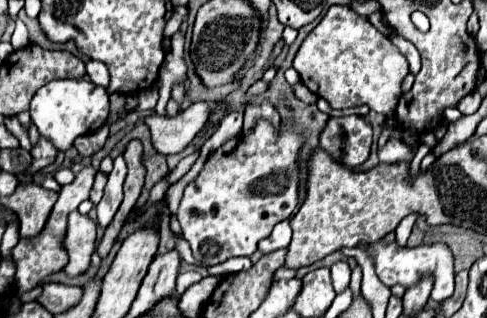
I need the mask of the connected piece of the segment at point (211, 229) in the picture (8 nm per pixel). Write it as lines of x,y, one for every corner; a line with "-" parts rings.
259,120
251,136
235,136
225,144
221,144
209,156
197,180
185,188
183,200
177,210
181,232
189,240
195,260
199,260
203,266
213,266
233,256
251,256
257,250
259,240
267,238
277,222
287,220
293,214
299,202
297,154
301,144
303,138
301,138
301,128
297,124
281,122
281,130
277,134
267,120

